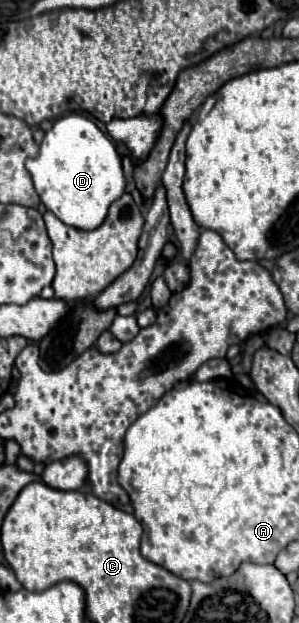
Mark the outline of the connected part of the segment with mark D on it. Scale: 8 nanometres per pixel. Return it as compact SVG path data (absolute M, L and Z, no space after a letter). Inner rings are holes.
M71 113L59 117L45 133L39 155L25 163L41 203L53 211L65 225L77 229L97 229L107 217L109 205L125 193L125 175L121 157L111 141L93 121Z

